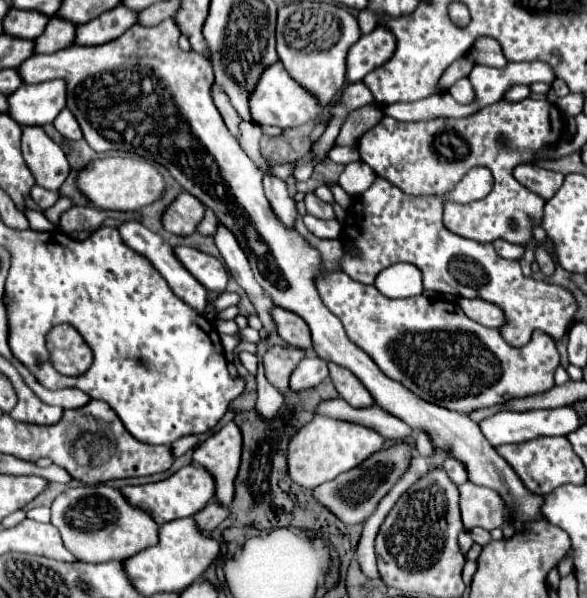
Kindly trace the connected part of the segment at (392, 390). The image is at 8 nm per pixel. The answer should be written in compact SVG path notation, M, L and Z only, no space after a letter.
M167 19L155 27L133 25L121 37L105 45L97 45L97 47L71 45L67 49L61 49L59 53L31 55L27 61L23 61L23 65L19 65L19 73L23 75L25 83L43 83L47 79L63 79L67 83L67 107L73 111L75 119L79 121L83 137L93 151L97 153L127 151L127 153L137 153L149 161L157 161L159 165L163 165L185 191L197 197L203 205L211 207L217 219L227 229L231 229L231 233L235 235L235 239L239 241L241 249L245 251L251 263L251 271L255 279L259 281L259 285L263 285L265 293L275 301L277 307L297 313L309 325L311 337L313 337L313 349L317 351L321 359L333 361L349 369L367 387L367 391L373 395L379 407L383 407L387 413L405 421L413 431L425 431L437 449L449 453L453 459L463 463L463 467L467 469L469 481L473 485L495 489L505 503L505 515L511 521L515 521L517 527L523 527L531 521L543 521L545 519L541 513L541 507L545 503L543 497L525 489L523 481L513 471L513 467L501 455L497 455L495 447L487 445L487 439L483 437L477 423L473 423L463 413L449 411L445 407L439 407L439 405L433 405L421 399L419 395L405 389L399 381L391 381L363 349L359 349L355 343L349 341L339 317L335 317L325 307L325 303L321 301L319 289L317 289L317 279L325 273L325 263L321 259L321 253L315 247L311 247L311 243L295 227L287 227L275 215L275 211L271 209L263 193L263 185L261 185L263 173L243 153L243 149L239 147L239 141L229 133L229 129L223 123L221 113L213 105L213 99L211 99L213 69L211 69L209 59L203 57L201 53L181 51L177 41L179 41L179 29L173 23L173 19Z

